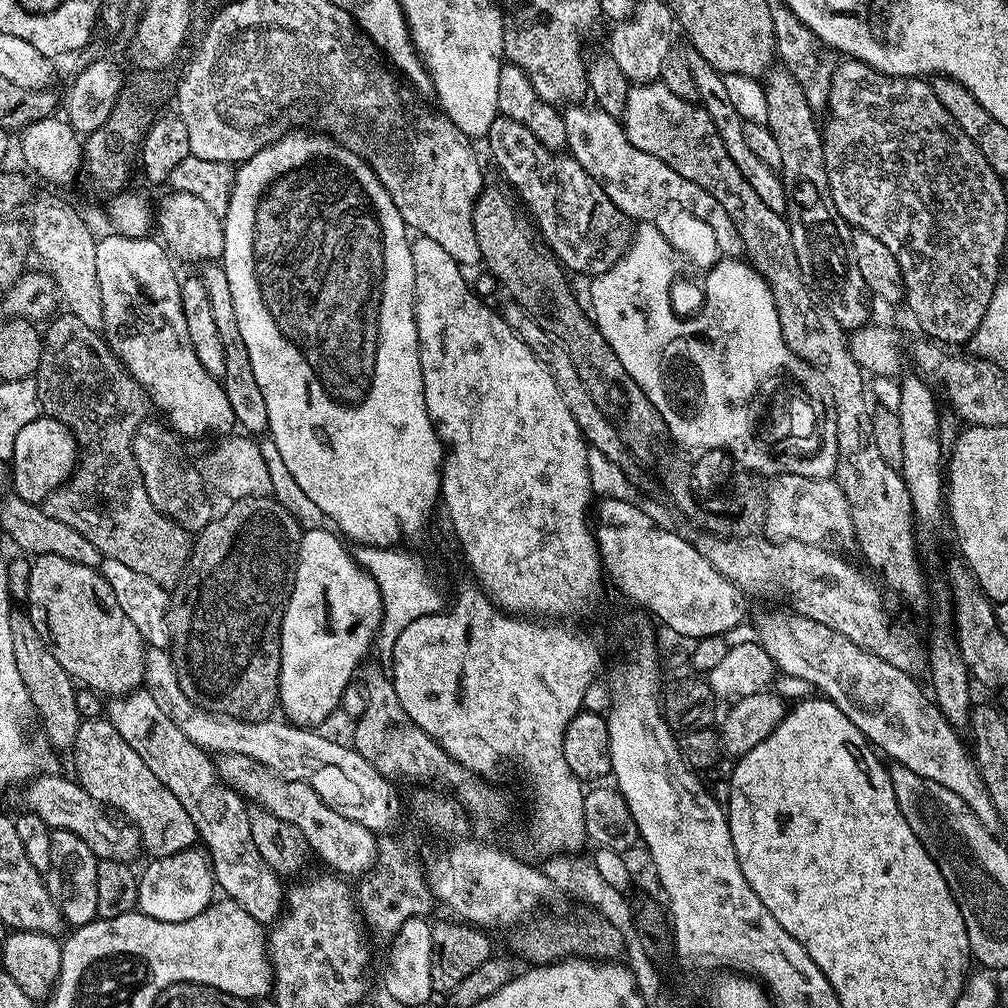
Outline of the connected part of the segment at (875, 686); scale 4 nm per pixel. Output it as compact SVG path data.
M783 611L764 616L756 624L756 636L775 667L783 675L806 678L806 682L810 682L823 699L834 702L834 706L838 706L838 710L842 710L842 714L858 726L877 753L883 754L892 764L901 764L906 766L906 770L914 770L914 774L922 774L922 778L930 782L938 782L938 786L946 786L946 790L954 790L954 794L958 794L958 798L974 810L978 822L982 822L986 830L999 833L1002 828L1000 815L998 810L994 810L986 786L980 781L980 771L976 768L969 745L960 741L961 733L940 713L940 707L930 699L929 693L925 689L924 693L916 685L917 677L898 670L898 666L890 666L890 662L882 662L882 658L862 650L862 646L854 646L850 638L838 634L838 630L830 630L830 626L822 626L822 622Z

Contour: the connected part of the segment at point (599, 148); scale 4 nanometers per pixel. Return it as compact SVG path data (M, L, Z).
M573 103L563 111L567 151L602 186L614 206L634 222L656 225L671 247L680 244L680 240L686 240L686 230L690 230L690 226L708 224L714 230L721 257L740 258L745 255L744 243L730 214L714 194L683 178L661 159L639 150L626 138L617 117L606 114L594 104L589 107L583 104Z

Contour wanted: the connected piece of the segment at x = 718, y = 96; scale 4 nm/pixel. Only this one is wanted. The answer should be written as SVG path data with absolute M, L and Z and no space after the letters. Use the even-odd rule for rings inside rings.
M689 49L688 52L685 53L684 59L687 62L690 74L693 75L697 101L703 106L707 114L710 115L711 121L714 122L715 130L718 131L718 136L722 139L722 144L730 155L730 160L734 162L738 172L742 174L746 182L749 182L750 188L756 191L757 196L762 199L762 202L765 202L766 206L773 212L783 215L787 211L787 188L783 180L780 179L779 173L766 166L764 162L760 162L746 144L746 138L742 135L744 121L730 103L724 76L714 66L710 66L695 49Z

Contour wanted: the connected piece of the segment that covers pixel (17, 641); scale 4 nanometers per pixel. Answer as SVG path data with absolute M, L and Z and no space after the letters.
M14 610L10 614L10 635L14 645L14 662L18 662L18 674L22 674L22 683L26 685L26 690L30 694L35 715L40 715L40 720L44 723L42 735L45 741L53 749L71 749L82 719L78 714L77 689L72 677L66 674L66 670L62 670L58 658L50 654L46 642L42 642L42 634L34 630L27 611Z

